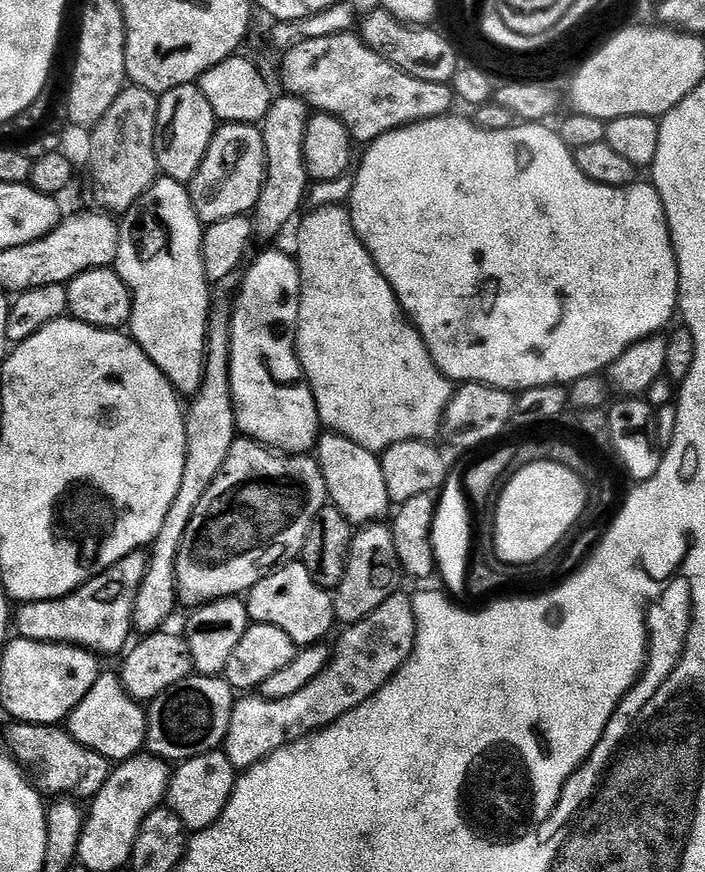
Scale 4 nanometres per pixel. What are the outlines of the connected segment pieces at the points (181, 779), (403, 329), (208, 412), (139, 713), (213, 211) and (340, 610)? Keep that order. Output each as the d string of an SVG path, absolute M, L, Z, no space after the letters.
M223 750L198 754L198 758L179 761L175 765L168 781L168 794L166 797L166 807L174 810L178 818L182 818L182 826L188 829L189 833L195 834L212 827L212 823L226 810L226 806L232 797L232 791L236 789L238 779L238 769L230 762L230 758Z
M321 204L311 209L313 212L300 224L300 229L296 232L296 252L294 259L298 269L298 303L295 307L296 319L294 321L294 347L296 356L300 359L300 371L303 379L308 385L308 389L314 394L314 403L320 415L321 425L329 433L345 436L358 446L362 446L371 452L382 454L390 446L398 442L407 440L427 440L433 439L432 435L441 431L444 423L444 412L448 409L448 404L452 401L454 391L453 381L449 380L440 367L434 362L430 350L424 345L424 339L416 331L415 324L406 315L396 296L392 293L392 287L386 282L386 278L378 270L378 266L372 261L372 256L366 250L366 246L358 238L358 234L352 225L352 217L347 207L339 204Z
M213 303L208 309L208 336L204 339L204 372L200 375L200 384L191 397L192 405L187 405L184 412L184 429L186 430L186 466L182 470L182 484L162 530L157 534L150 548L148 573L140 583L136 595L140 599L138 610L148 620L148 626L163 629L172 611L178 608L176 594L176 565L180 554L180 543L188 525L188 519L194 514L202 494L214 482L220 473L220 467L230 454L230 446L238 438L236 427L236 407L232 404L232 387L230 386L230 346L232 345L232 313L229 305Z
M101 671L90 694L66 721L67 731L89 752L96 752L109 762L123 762L131 756L139 756L146 748L148 714L145 705L124 689L124 684L115 671Z
M221 123L212 136L210 146L202 158L202 166L194 174L194 178L187 185L188 197L192 199L192 205L196 215L205 225L216 224L219 220L225 220L231 216L244 216L254 207L259 196L264 177L264 134L255 124L229 124Z
M373 522L361 527L353 535L343 577L331 595L337 623L342 626L357 624L371 610L376 610L395 587L396 576L398 565L391 527L384 522Z

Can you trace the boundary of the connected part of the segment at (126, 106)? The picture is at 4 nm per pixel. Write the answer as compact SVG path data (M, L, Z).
M126 86L120 91L118 98L114 98L110 110L106 110L106 114L91 129L92 137L88 140L88 188L96 199L97 209L112 214L115 213L115 208L125 207L124 200L139 200L142 191L140 176L156 168L156 155L152 149L156 133L156 101L157 97L146 89Z

